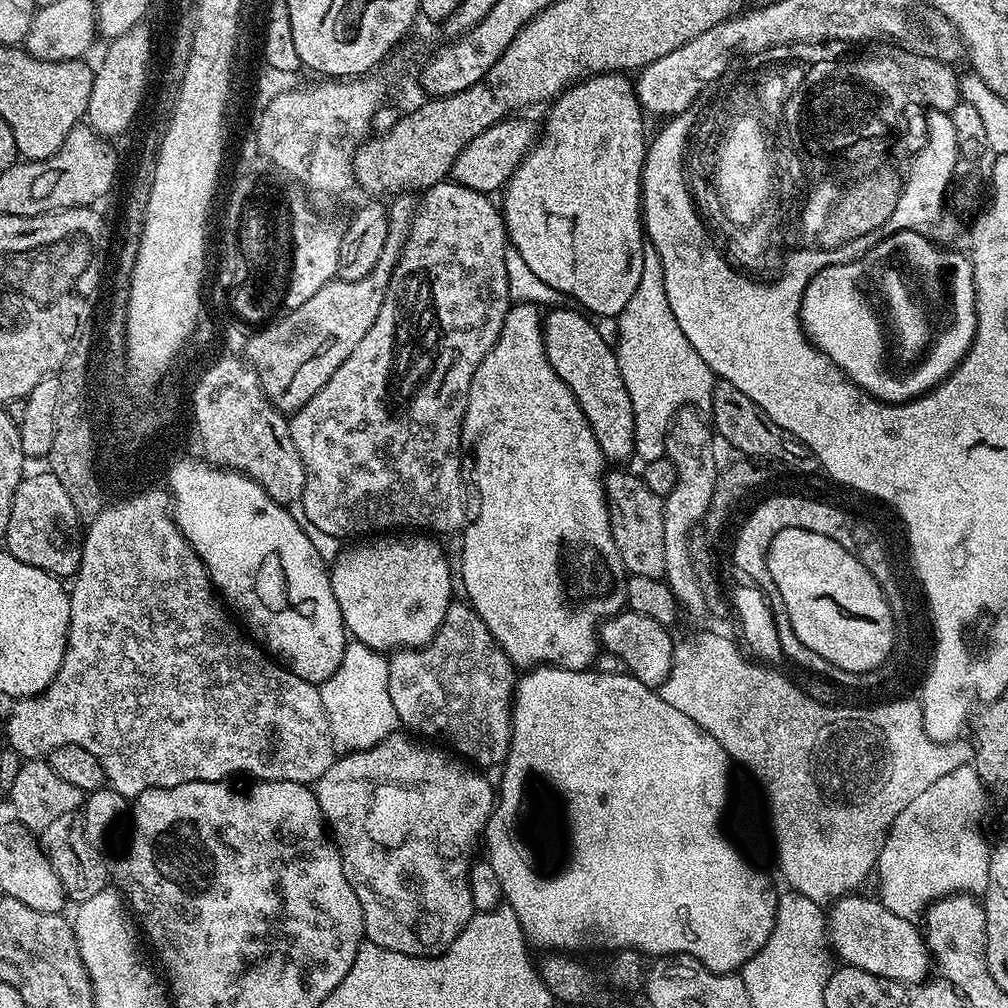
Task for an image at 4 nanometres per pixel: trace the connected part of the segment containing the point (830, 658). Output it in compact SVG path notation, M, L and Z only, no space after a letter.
M782 530L774 534L774 542L770 542L768 569L778 594L782 594L782 602L786 602L790 626L794 626L794 634L798 634L798 642L802 642L802 646L814 650L818 658L826 658L826 662L847 672L874 671L887 662L898 640L891 616L892 607L857 553L843 549L834 542L834 538L814 534L814 530Z

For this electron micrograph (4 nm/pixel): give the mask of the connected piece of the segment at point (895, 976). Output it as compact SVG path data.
M860 895L842 896L827 909L827 942L831 951L840 955L847 967L887 980L918 984L929 979L933 962L921 929L917 925L916 929L909 917L886 910L879 899Z

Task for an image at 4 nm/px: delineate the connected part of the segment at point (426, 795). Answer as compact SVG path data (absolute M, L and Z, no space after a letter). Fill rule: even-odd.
M400 735L387 736L382 742L378 742L372 748L367 748L361 752L343 753L330 766L330 770L326 770L326 774L322 774L322 778L316 781L314 791L318 798L318 806L324 815L324 823L327 824L328 831L340 850L340 857L344 859L346 878L350 882L354 894L358 894L358 902L364 911L365 937L386 950L394 950L411 956L431 956L449 948L454 942L454 938L458 938L460 931L468 925L468 919L474 915L472 894L468 885L469 869L474 863L472 839L480 831L483 833L489 827L489 825L487 826L488 819L491 816L493 819L494 809L498 804L498 792L494 787L493 781L491 784L486 777L479 776L479 774L484 774L477 771L475 767L469 766L463 759L457 758L455 755L449 754L431 743L421 742L411 735Z

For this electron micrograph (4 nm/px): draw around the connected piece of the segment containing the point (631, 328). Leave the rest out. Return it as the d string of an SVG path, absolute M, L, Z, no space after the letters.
M645 245L641 281L638 282L633 297L626 302L626 306L616 319L618 321L618 340L614 351L619 370L622 371L622 380L634 408L634 454L638 460L641 459L641 463L645 464L657 461L658 458L664 456L666 434L678 409L711 407L716 377L706 366L702 356L694 350L694 346L690 344L686 334L682 333L682 328L674 317L666 297L661 259L658 258L657 251L652 245Z

